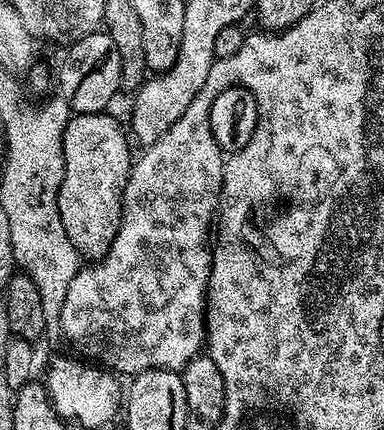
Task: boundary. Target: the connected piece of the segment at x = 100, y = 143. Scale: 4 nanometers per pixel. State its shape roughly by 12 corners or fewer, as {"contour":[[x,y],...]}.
{"contour":[[91,109],[63,134],[57,209],[87,261],[117,237],[132,144]]}

